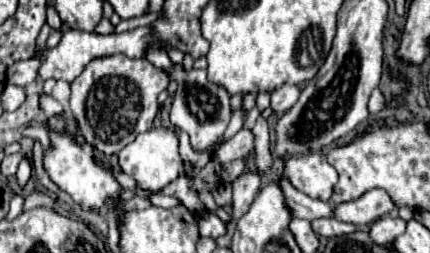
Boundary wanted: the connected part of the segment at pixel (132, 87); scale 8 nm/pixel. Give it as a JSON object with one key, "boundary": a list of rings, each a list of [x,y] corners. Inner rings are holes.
{"boundary":[[[126,54],[94,58],[72,82],[70,110],[78,124],[78,132],[92,148],[106,156],[120,152],[138,134],[152,128],[158,112],[156,98],[166,86],[166,74],[146,58],[128,58]]]}

